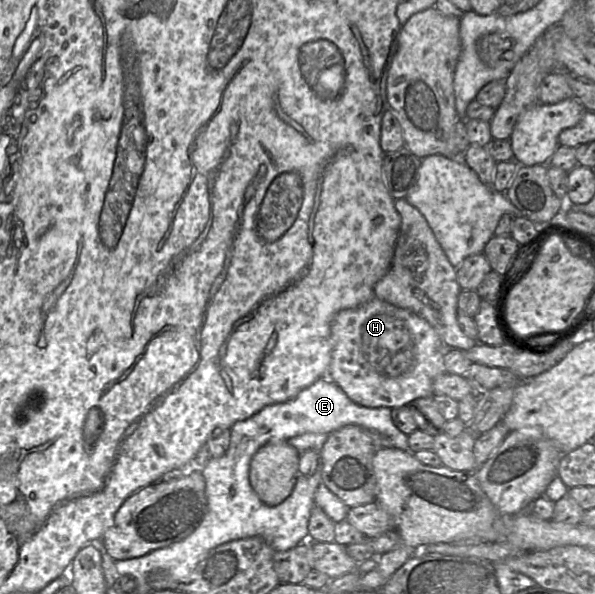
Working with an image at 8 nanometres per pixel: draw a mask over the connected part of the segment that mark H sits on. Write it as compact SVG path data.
M376 297L358 307L338 312L331 323L331 338L333 348L327 378L354 403L369 408L394 409L418 398L434 397L433 381L446 373L444 356L451 349L424 318Z

